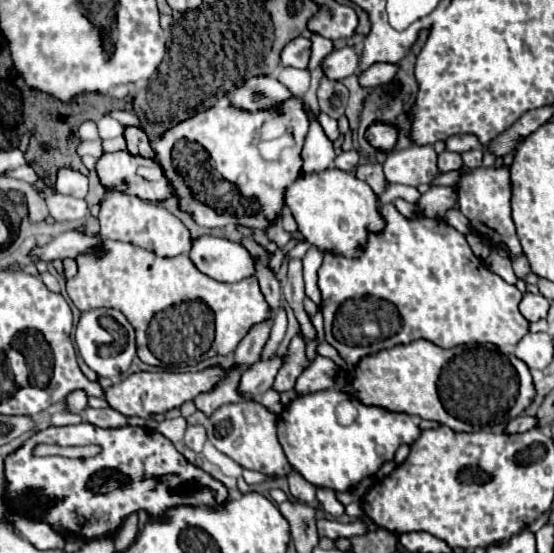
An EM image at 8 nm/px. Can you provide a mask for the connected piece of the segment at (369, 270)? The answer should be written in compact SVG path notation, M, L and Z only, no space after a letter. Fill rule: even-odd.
M393 203L379 207L385 227L377 233L367 233L367 245L359 257L345 257L335 251L325 251L319 267L321 313L325 319L325 341L339 343L333 335L335 313L343 301L371 295L391 301L401 315L401 331L381 343L341 343L339 353L355 365L361 357L379 349L427 339L443 349L465 343L517 345L529 331L529 321L521 315L519 303L523 293L505 283L485 263L473 255L463 233L443 219L403 217ZM357 349L357 351L349 351Z

